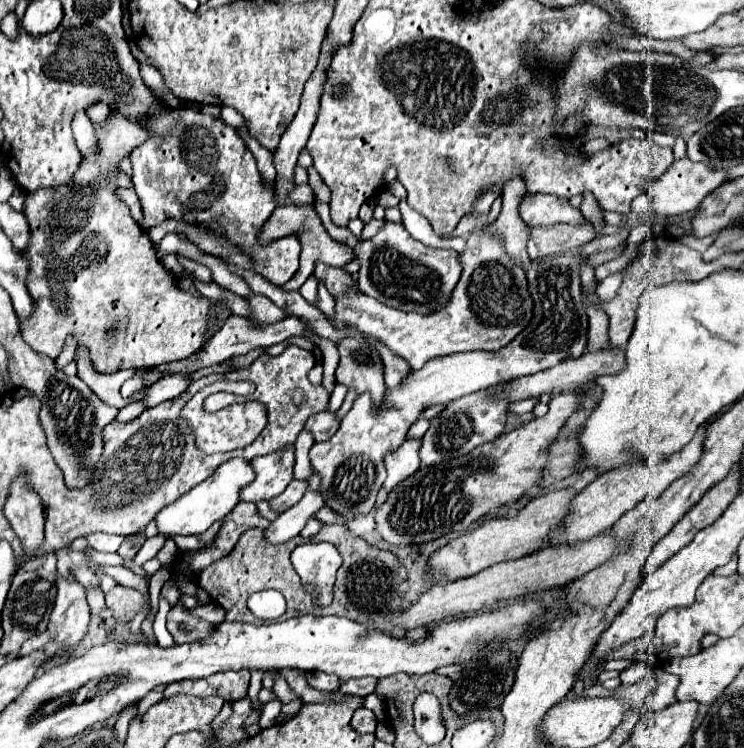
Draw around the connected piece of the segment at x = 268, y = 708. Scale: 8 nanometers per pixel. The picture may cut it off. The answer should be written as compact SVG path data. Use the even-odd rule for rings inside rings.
M274 700L274 702L270 702L270 704L266 704L264 706L264 710L262 710L262 716L260 716L260 730L264 730L264 728L270 728L270 726L274 726L278 720L278 714L280 714L280 708L282 708L282 702L280 700Z

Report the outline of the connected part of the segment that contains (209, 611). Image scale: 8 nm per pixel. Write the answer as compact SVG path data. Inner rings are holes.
M213 602L195 609L190 609L190 613L198 618L206 620L214 626L218 626L224 622L226 615L225 610Z

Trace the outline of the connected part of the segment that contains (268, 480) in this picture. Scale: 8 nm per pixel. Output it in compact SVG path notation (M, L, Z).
M282 448L280 452L260 456L252 460L252 468L256 472L256 480L242 490L240 498L246 502L272 500L294 478L294 472L292 472L294 448Z

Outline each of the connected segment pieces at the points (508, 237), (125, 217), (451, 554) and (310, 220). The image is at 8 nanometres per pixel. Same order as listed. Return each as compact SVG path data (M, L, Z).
M512 176L512 180L504 186L502 212L492 224L492 230L506 240L506 252L526 270L530 294L534 298L532 322L520 336L498 352L460 352L428 360L424 368L410 370L400 388L386 390L386 398L380 406L374 406L368 392L354 400L350 412L342 418L338 432L330 440L316 442L310 448L310 464L322 478L320 496L324 496L324 506L338 512L346 522L360 514L368 514L374 508L376 492L386 480L384 456L394 452L404 442L408 428L428 406L448 404L460 396L486 390L502 384L504 380L508 382L518 376L548 370L562 360L580 358L584 354L588 340L588 316L580 294L580 266L588 264L588 256L556 254L532 260L526 252L526 240L530 234L518 216L518 200L524 192L524 180L520 180L520 176Z
M110 110L106 122L96 130L96 138L98 138L98 154L96 156L84 156L76 176L72 176L72 182L70 184L64 184L64 186L58 186L58 188L40 188L36 192L30 192L26 196L26 202L24 202L24 216L28 218L28 224L32 228L32 240L28 242L28 246L22 250L24 256L28 256L28 262L30 262L30 268L28 268L28 292L32 296L32 300L36 300L36 308L32 310L32 316L28 320L20 320L20 334L24 338L24 342L28 342L28 346L32 346L32 350L40 352L40 354L46 354L50 356L52 360L58 358L58 354L62 352L62 346L64 346L64 340L68 334L74 334L78 338L78 344L80 346L86 346L90 350L90 358L94 362L94 368L96 372L102 372L102 374L112 374L112 372L118 372L118 370L124 370L124 368L154 368L154 366L160 366L160 364L168 364L168 362L176 362L176 360L184 360L192 354L196 354L202 344L204 344L204 338L206 338L206 316L210 312L210 308L216 310L218 314L218 324L214 326L214 330L218 330L218 326L226 320L226 316L230 316L230 310L226 306L222 306L220 302L216 300L210 300L210 298L196 298L194 294L186 292L186 290L180 290L178 286L178 280L176 276L172 276L156 258L154 248L152 248L152 242L140 242L140 238L144 236L144 230L134 222L134 218L130 216L130 208L116 198L116 190L118 186L112 182L114 176L120 172L120 160L124 156L128 156L132 152L132 148L138 148L142 144L142 140L148 138L148 130L144 130L138 122L134 120L128 120L124 114L120 114L118 110Z
M574 490L550 492L546 496L530 500L512 518L494 518L494 520L484 522L480 528L470 530L454 540L450 540L440 550L436 550L428 558L426 570L430 572L434 582L446 582L446 580L458 580L464 576L474 576L476 572L482 572L488 566L528 556L534 548L540 548L542 542L550 538L550 534L556 530L556 526L562 524L562 518L566 516L568 504L572 502L574 494L576 494Z
M278 206L272 216L266 220L266 226L260 232L260 242L270 244L272 240L278 240L278 238L288 236L288 234L296 234L300 238L300 242L302 242L302 258L300 258L300 270L296 272L296 276L288 284L282 286L284 290L300 290L304 280L312 274L314 262L318 262L318 260L328 264L328 266L344 266L344 264L348 264L348 262L352 262L356 258L352 248L338 246L330 238L330 234L324 230L320 218L312 212L312 208L306 208L306 206Z

